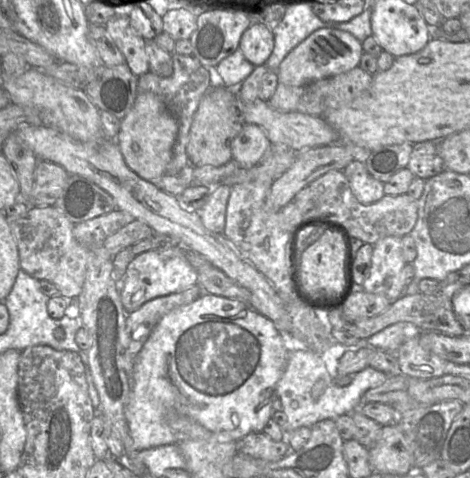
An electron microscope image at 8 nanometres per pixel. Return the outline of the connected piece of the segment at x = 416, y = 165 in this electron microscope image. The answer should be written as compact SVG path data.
M423 141L413 145L407 168L414 176L429 179L445 170L445 163L437 152L438 141Z

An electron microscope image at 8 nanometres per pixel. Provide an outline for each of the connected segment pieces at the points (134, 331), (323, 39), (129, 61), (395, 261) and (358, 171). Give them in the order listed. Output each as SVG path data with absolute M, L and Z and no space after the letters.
M197 283L182 291L156 297L128 313L126 327L129 347L135 357L139 354L155 326L171 310L196 300L204 293Z
M320 28L294 47L280 63L277 69L278 83L303 86L348 72L359 65L363 53L362 42L351 33L335 28Z
M115 15L105 28L116 46L122 52L125 63L136 76L149 71L146 40L134 31L129 15Z
M388 236L373 244L369 276L361 288L370 293L380 294L391 301L404 294L404 267L401 238Z
M353 160L343 170L353 193L363 204L372 204L384 195L384 183L375 179L368 171L365 162Z

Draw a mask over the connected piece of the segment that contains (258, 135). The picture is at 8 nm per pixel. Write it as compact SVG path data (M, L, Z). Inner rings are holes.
M245 123L231 142L232 159L240 168L252 168L263 159L270 146L271 142L262 128Z

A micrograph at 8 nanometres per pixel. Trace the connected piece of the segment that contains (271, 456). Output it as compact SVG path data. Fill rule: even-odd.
M252 432L237 441L237 452L267 461L277 461L290 451L286 440L274 441L263 432Z

